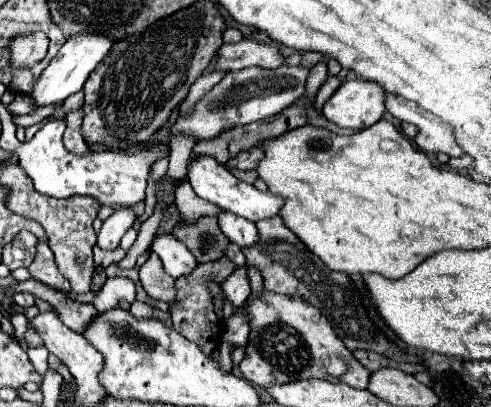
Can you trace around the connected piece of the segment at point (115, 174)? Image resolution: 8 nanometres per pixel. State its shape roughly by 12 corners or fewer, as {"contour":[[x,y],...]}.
{"contour":[[65,120],[17,150],[37,192],[107,206],[145,200],[169,138],[137,156],[65,150]]}

